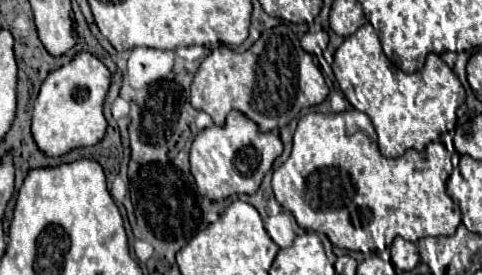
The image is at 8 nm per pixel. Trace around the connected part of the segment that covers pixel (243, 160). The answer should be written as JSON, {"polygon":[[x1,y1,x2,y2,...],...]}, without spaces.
{"polygon":[[230,112,222,128,210,126,192,142,190,168,198,186,198,194,212,202,222,202,230,196,242,194,252,196,280,154,282,142,276,132,262,134,252,120,242,116,242,112]]}

